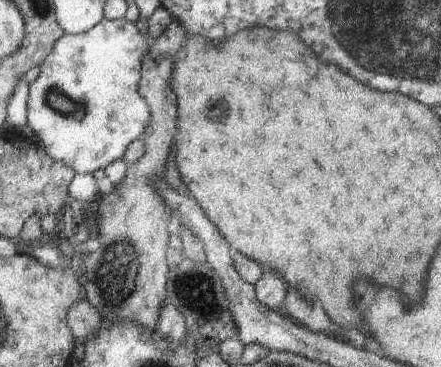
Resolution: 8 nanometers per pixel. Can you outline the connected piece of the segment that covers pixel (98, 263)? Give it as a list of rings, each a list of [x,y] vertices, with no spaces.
[[[150,52],[144,56],[142,62],[142,81],[140,82],[139,92],[142,94],[142,97],[146,99],[147,104],[150,106],[150,111],[152,114],[152,119],[150,120],[150,124],[147,125],[146,132],[143,133],[143,136],[140,138],[141,141],[145,143],[146,151],[143,155],[143,158],[140,158],[138,161],[133,162],[128,165],[127,172],[125,173],[125,178],[118,184],[113,185],[114,189],[110,193],[101,193],[99,194],[99,198],[97,198],[96,204],[92,207],[92,217],[93,222],[96,224],[96,230],[98,231],[98,240],[99,247],[97,250],[90,252],[85,255],[85,264],[83,266],[83,275],[84,275],[84,284],[83,286],[87,288],[87,292],[85,292],[85,298],[95,306],[95,308],[99,308],[101,310],[101,314],[103,314],[103,318],[105,320],[109,320],[109,322],[120,323],[121,321],[131,321],[141,325],[144,329],[151,329],[153,331],[157,331],[157,326],[159,322],[159,316],[162,316],[162,308],[167,304],[167,294],[170,294],[169,284],[170,284],[170,263],[168,262],[167,250],[170,249],[169,238],[171,238],[171,234],[169,233],[169,224],[171,224],[171,220],[173,220],[174,208],[166,201],[166,198],[163,196],[163,193],[158,189],[156,185],[156,179],[163,179],[164,174],[167,170],[168,160],[171,158],[170,154],[173,148],[173,145],[176,144],[176,137],[178,134],[178,96],[176,92],[172,89],[170,85],[170,80],[164,80],[159,76],[159,66],[158,62],[150,55]]]

